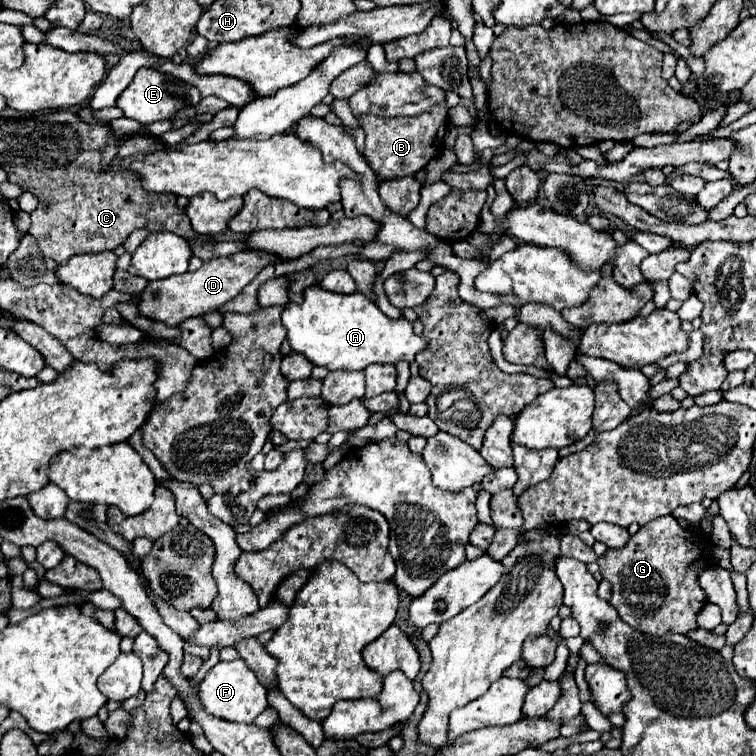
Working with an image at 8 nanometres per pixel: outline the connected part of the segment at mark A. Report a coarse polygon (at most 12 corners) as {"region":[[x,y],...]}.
{"region":[[313,284],[281,312],[313,366],[413,362],[427,346],[361,292]]}

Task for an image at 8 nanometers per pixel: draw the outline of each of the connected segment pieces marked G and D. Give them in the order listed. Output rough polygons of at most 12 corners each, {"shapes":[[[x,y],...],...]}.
{"shapes":[[[673,516],[599,558],[643,634],[699,628],[713,542]],[[243,250],[149,282],[139,310],[179,326],[231,302],[277,254]]]}

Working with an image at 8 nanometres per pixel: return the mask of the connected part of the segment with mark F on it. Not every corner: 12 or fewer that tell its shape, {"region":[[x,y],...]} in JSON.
{"region":[[241,658],[201,680],[205,710],[251,724],[267,690]]}

